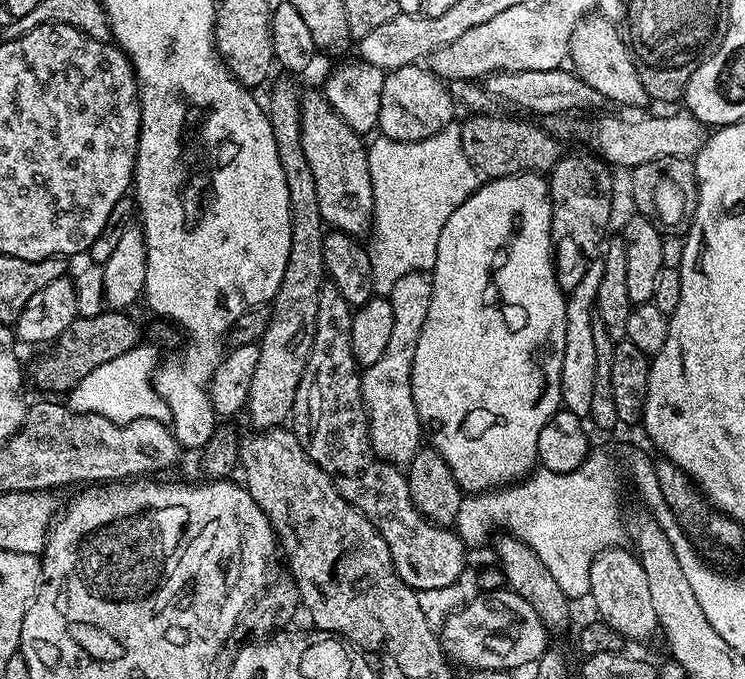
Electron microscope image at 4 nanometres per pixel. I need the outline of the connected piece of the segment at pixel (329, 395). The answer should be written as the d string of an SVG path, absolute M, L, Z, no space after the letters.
M326 286L318 298L318 322L314 322L314 342L302 382L298 382L298 394L294 398L290 417L291 431L296 433L302 450L325 472L331 474L336 489L353 504L382 534L386 546L390 546L390 558L406 586L422 590L438 590L438 586L450 586L461 579L464 572L464 552L466 545L451 527L432 524L414 506L410 498L407 475L397 465L386 464L374 454L372 443L368 441L368 411L360 389L361 373L350 346L350 326L354 308L342 298L336 288Z

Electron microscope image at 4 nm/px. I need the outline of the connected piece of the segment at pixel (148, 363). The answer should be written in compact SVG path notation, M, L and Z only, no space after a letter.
M135 346L128 353L118 354L118 358L110 358L110 362L102 362L98 370L90 370L90 374L67 393L66 403L74 412L93 412L119 424L138 418L167 421L168 403L156 393L154 383L157 367L154 349Z

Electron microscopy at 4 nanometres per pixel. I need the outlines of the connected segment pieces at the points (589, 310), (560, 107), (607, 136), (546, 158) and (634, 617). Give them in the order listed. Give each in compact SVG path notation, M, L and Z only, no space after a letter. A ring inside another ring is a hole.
M589 263L586 278L574 286L574 290L567 293L566 306L566 350L562 350L562 374L560 375L560 402L563 411L581 418L590 417L590 406L594 399L594 378L598 366L598 350L594 350L594 330L598 327L594 319L596 315L596 299L598 298L598 284L602 282L602 263Z
M563 67L550 70L522 70L521 72L495 72L487 77L486 91L489 97L505 100L508 104L513 104L516 108L521 108L524 112L537 112L538 115L546 118L554 118L559 114L564 114L567 108L596 108L599 104L605 103L605 98L594 88L594 86L582 82L575 71L567 70Z
M684 110L677 116L648 116L645 120L604 116L592 128L595 151L609 165L625 170L642 166L642 162L654 162L654 158L694 158L702 150L705 139L706 125Z
M472 114L468 121L460 124L464 153L476 167L477 173L488 178L516 176L520 172L551 173L552 167L560 161L562 155L561 141L557 137L543 127L535 128L524 120L488 115Z
M617 546L599 552L588 571L590 600L596 603L599 619L605 620L625 641L644 640L658 625L654 614L654 602L646 582L646 570L642 570L635 551ZM628 551L628 552L627 552Z

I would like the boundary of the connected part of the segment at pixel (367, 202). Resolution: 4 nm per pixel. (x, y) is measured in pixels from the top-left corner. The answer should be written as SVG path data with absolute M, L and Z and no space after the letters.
M305 91L300 97L302 150L314 173L318 189L318 206L329 229L360 238L371 229L374 190L370 182L368 149L361 133L355 132L332 108L323 91Z

